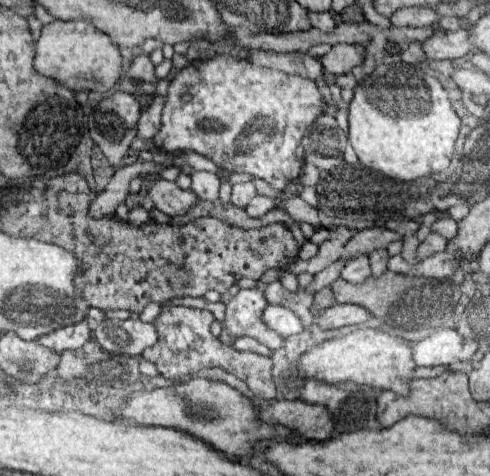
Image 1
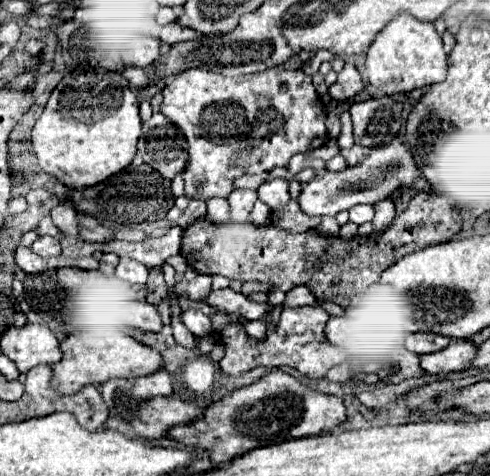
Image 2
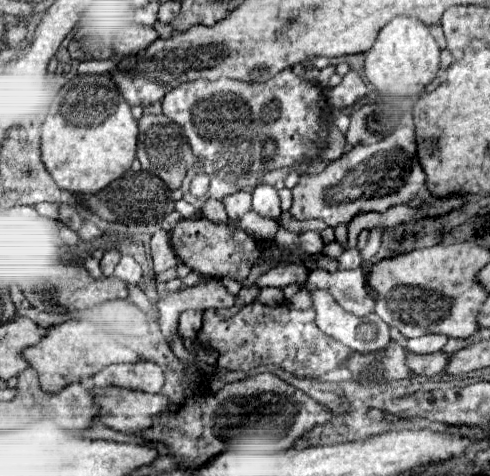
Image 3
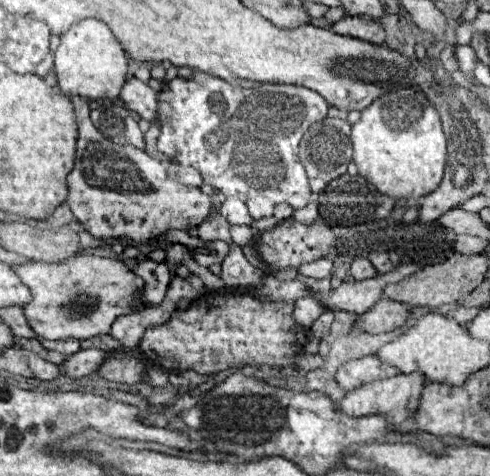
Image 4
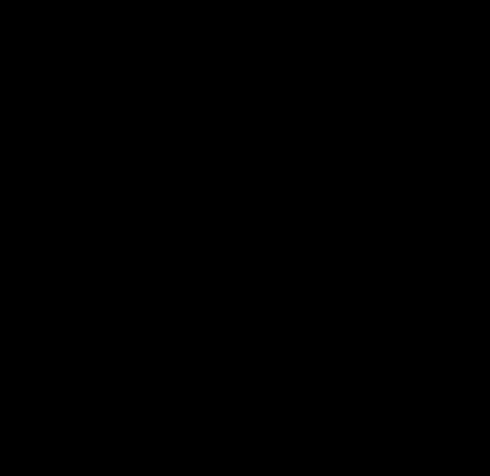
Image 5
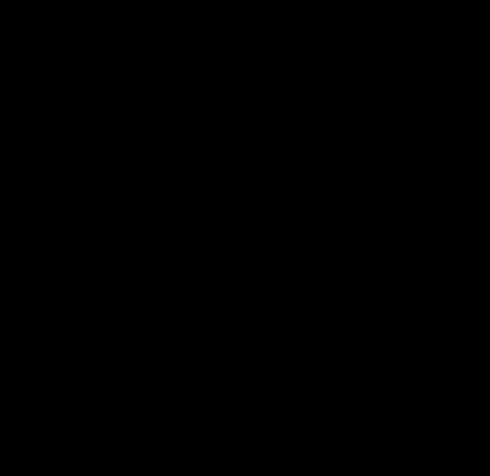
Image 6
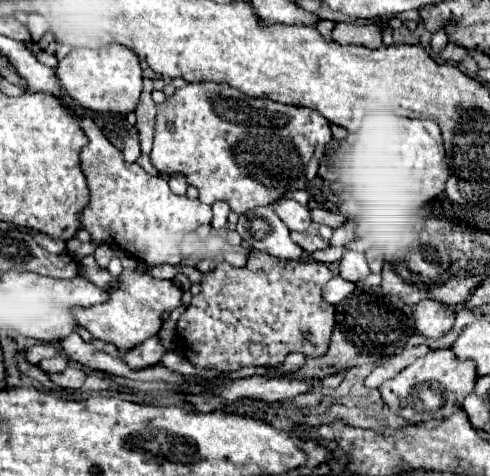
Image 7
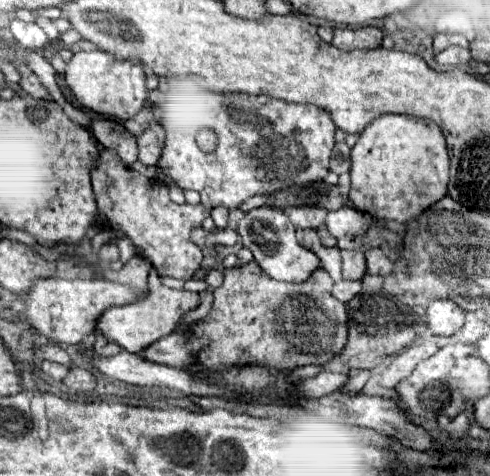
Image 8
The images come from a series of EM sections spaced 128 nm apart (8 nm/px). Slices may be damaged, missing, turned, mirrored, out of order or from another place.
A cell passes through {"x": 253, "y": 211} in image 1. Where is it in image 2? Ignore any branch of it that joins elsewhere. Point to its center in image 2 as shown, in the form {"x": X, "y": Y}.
{"x": 217, "y": 209}

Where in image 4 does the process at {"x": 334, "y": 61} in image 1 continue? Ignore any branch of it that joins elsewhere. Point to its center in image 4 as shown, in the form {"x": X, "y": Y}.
{"x": 359, "y": 28}

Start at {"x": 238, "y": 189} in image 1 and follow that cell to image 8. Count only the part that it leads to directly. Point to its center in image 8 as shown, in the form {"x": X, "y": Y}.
{"x": 307, "y": 217}

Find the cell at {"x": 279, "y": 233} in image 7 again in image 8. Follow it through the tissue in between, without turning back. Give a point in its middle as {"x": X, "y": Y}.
{"x": 270, "y": 235}

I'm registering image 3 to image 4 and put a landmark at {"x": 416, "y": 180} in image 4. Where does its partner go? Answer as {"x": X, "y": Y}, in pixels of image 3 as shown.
{"x": 73, "y": 180}

